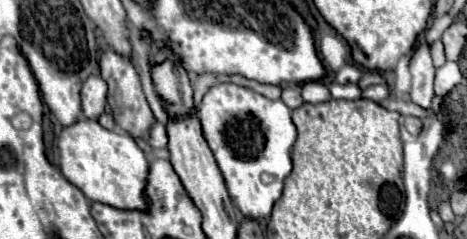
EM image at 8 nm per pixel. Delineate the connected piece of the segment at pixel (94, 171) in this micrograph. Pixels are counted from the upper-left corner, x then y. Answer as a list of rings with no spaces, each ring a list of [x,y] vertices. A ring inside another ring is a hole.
[[[78,119],[76,123],[60,129],[58,151],[62,175],[90,201],[100,201],[118,209],[148,209],[142,193],[146,187],[148,161],[130,135],[108,131],[98,121]]]

